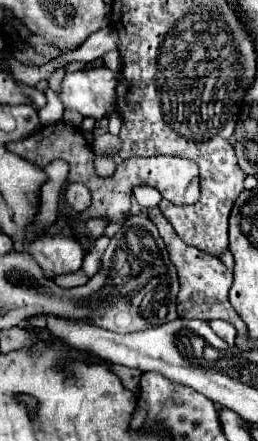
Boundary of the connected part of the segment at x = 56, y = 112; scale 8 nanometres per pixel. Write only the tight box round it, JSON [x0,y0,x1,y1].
[38,88,64,124]

